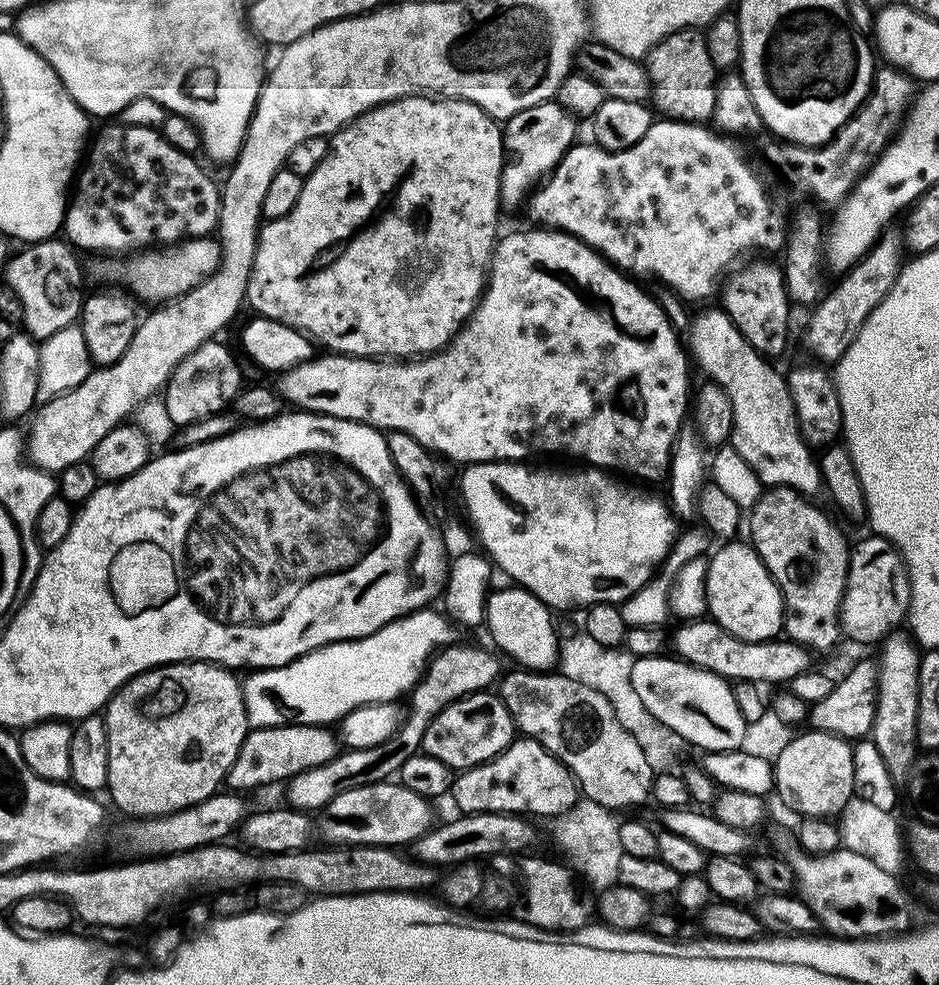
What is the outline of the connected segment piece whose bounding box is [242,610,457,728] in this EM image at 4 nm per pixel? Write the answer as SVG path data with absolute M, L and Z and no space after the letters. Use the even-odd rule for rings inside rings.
M432 611L409 612L401 620L390 622L374 634L363 636L361 640L340 640L336 644L326 644L280 668L261 668L248 674L252 676L243 677L244 706L249 725L257 728L282 728L285 724L328 726L331 720L332 723L339 721L340 717L358 706L393 701L398 692L407 693L420 679L434 650L451 645L457 639L453 621L439 611Z

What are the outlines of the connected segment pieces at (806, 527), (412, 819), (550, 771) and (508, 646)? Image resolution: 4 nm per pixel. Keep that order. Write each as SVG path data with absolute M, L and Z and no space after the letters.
M769 487L768 492L756 505L752 508L752 513L747 513L746 516L746 530L748 526L748 532L751 543L754 545L757 554L760 556L760 560L766 566L766 570L772 577L775 578L776 584L780 588L780 594L784 599L784 622L782 632L787 639L791 640L793 644L803 646L805 649L811 650L811 648L817 648L818 651L824 652L827 648L832 648L836 644L836 639L841 639L842 629L840 626L840 603L844 597L844 588L848 585L848 561L850 559L850 543L846 537L840 533L840 528L819 508L816 504L811 504L809 497L803 492L796 491L795 488L774 488Z
M385 782L358 786L354 790L338 794L323 808L320 818L319 835L321 832L328 839L325 841L332 846L408 846L433 827L434 811L433 805L425 797L414 794L414 790L405 788L399 782Z
M516 738L493 760L463 769L452 781L452 795L461 813L507 812L551 818L575 806L578 784L568 767L531 738Z
M519 586L500 588L489 591L487 600L484 601L484 618L486 629L492 635L495 647L501 653L513 656L519 667L524 670L548 670L558 660L558 637L552 626L550 609L541 602L533 592L527 592Z

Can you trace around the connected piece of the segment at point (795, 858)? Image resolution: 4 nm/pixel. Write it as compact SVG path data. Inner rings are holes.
M796 850L790 856L796 879L795 891L816 916L825 933L846 940L871 940L909 931L908 900L897 877L862 854L845 850L809 855Z

